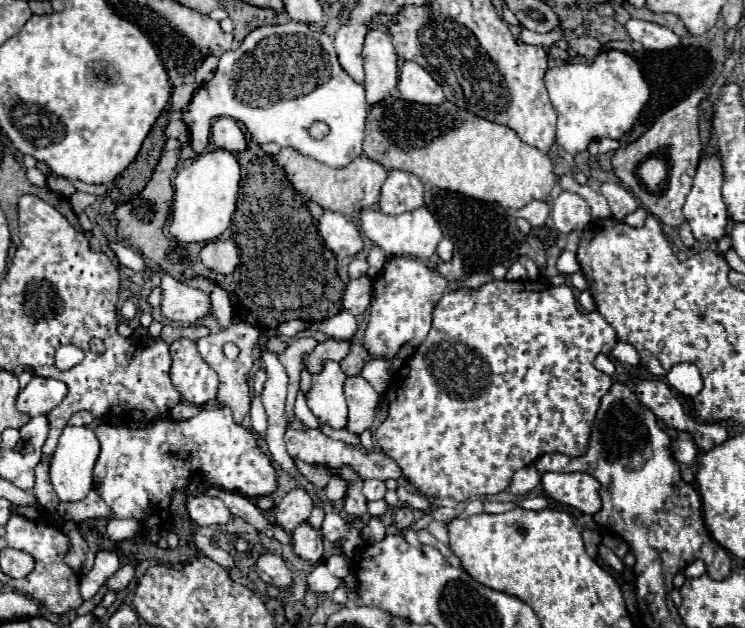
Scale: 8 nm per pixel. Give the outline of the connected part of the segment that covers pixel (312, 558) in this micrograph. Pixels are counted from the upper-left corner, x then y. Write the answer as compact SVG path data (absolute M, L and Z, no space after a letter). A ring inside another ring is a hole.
M302 523L292 533L292 547L294 547L294 553L310 565L318 565L324 557L324 545L322 545L320 531L312 529L308 523Z

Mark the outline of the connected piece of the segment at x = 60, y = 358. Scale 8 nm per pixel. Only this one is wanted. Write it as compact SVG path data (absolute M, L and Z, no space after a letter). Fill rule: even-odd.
M64 345L57 349L55 365L61 371L66 371L79 364L84 359L84 353L76 345Z

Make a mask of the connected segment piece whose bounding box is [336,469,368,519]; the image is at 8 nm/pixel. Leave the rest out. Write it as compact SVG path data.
M342 469L342 471L336 471L340 473L346 481L348 481L348 499L344 503L344 511L350 515L350 517L358 517L358 519L364 519L368 515L368 505L366 505L366 497L362 495L362 483L358 481L356 473L354 471L348 471L348 469Z

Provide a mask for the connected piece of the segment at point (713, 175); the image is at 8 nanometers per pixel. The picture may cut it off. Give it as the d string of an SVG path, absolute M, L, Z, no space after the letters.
M704 157L698 165L694 183L690 193L686 195L686 209L684 209L684 217L692 227L692 233L698 241L718 241L726 235L726 223L728 223L728 213L726 213L726 205L722 201L722 167L720 167L720 157Z

